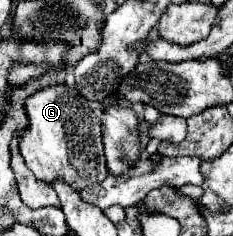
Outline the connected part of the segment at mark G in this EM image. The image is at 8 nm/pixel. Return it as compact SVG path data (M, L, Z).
M59 84L43 88L41 92L27 98L25 110L29 116L29 130L23 134L19 150L27 168L39 182L53 186L53 182L61 178L71 188L81 192L83 188L99 184L107 178L101 142L101 120L75 86Z

